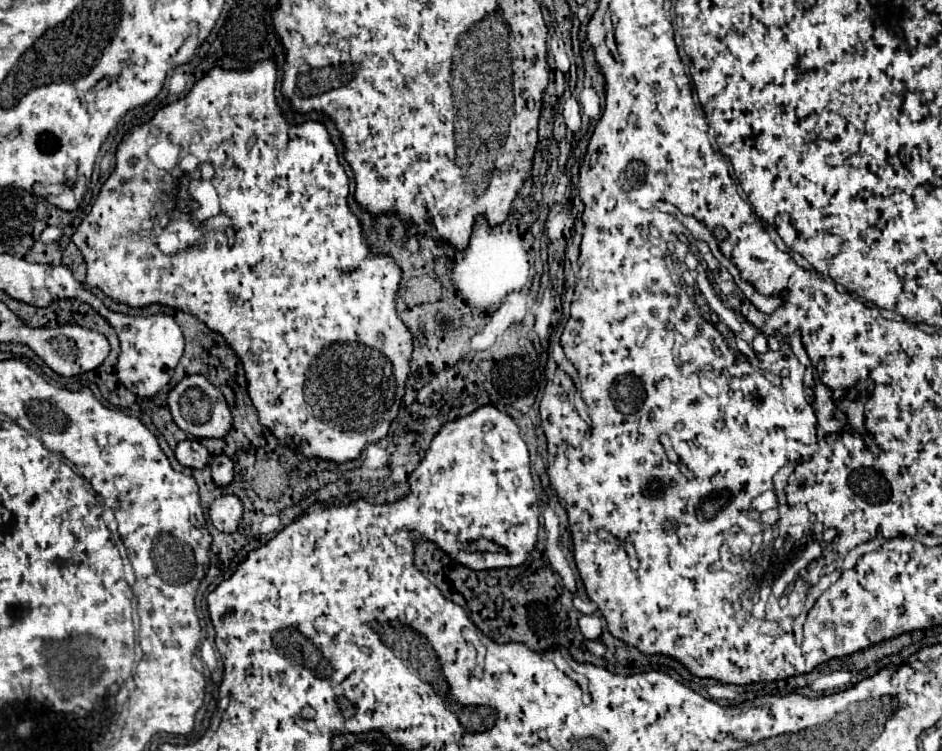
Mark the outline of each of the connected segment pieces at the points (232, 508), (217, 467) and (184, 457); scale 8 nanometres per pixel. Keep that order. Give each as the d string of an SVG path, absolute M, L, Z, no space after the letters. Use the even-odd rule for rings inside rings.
M221 495L211 503L209 515L211 515L213 525L219 531L233 533L239 525L241 515L243 515L243 505L237 495Z
M219 455L213 459L211 463L211 473L213 473L213 481L219 487L225 487L227 483L233 481L233 461L227 455Z
M185 439L185 441L179 441L179 445L175 449L175 457L185 467L203 469L207 465L209 453L197 439Z

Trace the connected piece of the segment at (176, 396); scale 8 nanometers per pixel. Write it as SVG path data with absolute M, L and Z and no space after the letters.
M187 375L183 377L169 393L167 393L167 405L169 411L177 423L179 429L183 429L187 435L193 437L225 437L231 429L231 413L227 407L227 401L223 393L213 387L205 377L201 375Z

